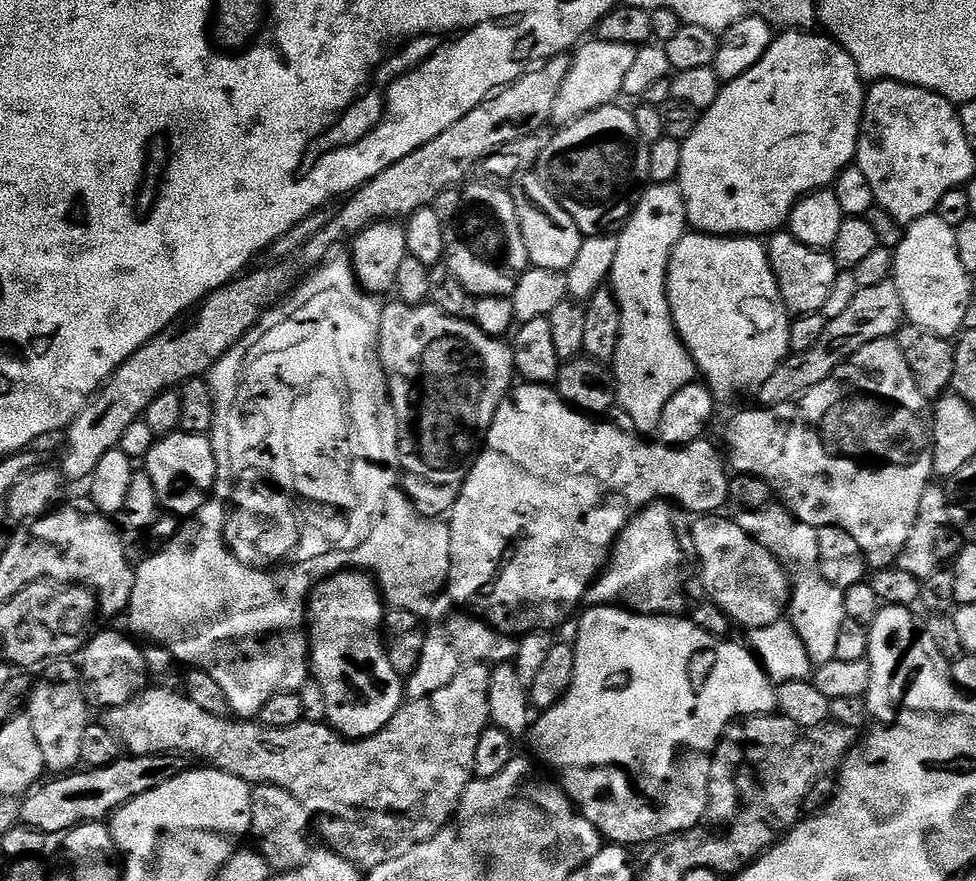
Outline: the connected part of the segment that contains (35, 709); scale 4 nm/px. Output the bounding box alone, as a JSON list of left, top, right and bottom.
[26,671,90,774]

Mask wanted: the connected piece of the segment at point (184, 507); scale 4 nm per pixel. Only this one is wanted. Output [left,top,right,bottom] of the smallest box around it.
[142,432,216,518]

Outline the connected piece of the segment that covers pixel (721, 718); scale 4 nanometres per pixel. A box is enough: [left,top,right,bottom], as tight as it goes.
[526,606,777,846]

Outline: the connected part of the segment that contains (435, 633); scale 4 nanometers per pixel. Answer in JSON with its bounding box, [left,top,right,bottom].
[406,594,517,700]

